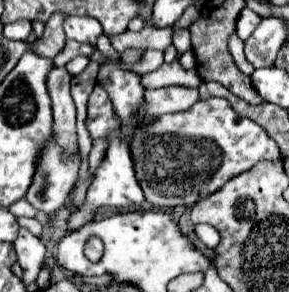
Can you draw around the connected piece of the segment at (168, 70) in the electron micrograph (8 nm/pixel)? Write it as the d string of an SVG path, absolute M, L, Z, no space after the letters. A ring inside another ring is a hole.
M179 60L171 64L161 64L157 70L141 76L143 88L161 88L161 86L185 86L185 88L199 88L201 78L195 68L185 70Z

